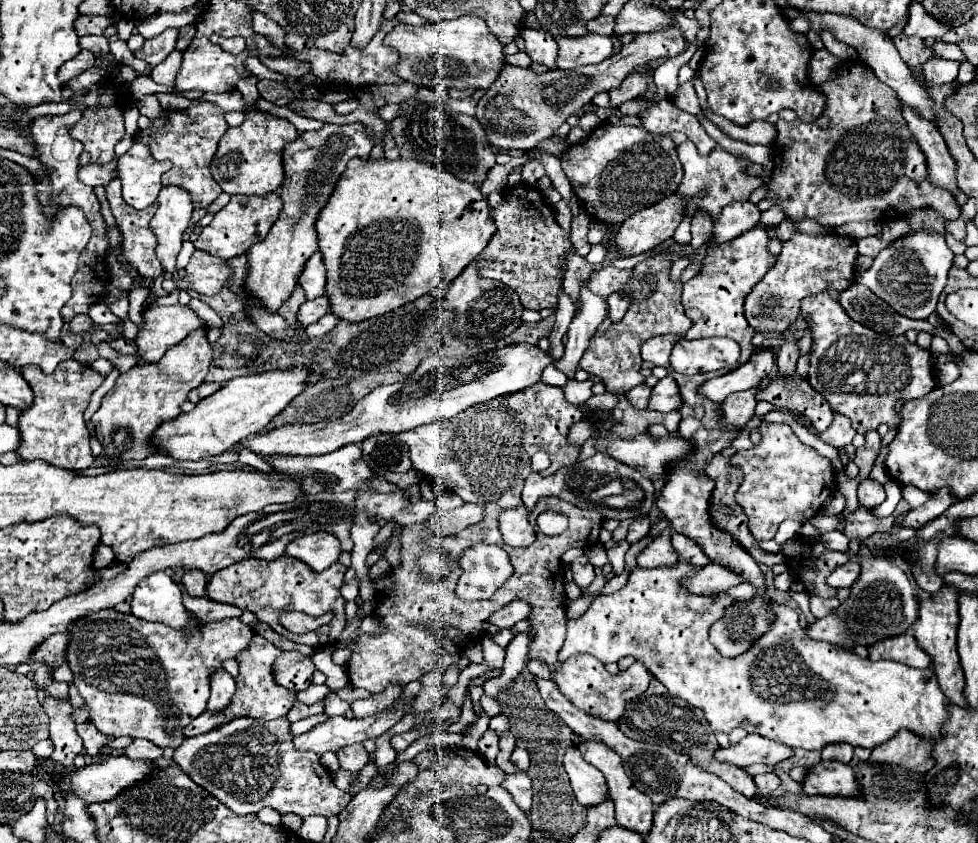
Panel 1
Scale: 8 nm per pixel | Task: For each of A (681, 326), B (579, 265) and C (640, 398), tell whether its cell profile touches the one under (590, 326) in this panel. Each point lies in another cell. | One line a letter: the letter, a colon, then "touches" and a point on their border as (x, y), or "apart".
A: touches (586, 351)
B: touches (580, 297)
C: apart

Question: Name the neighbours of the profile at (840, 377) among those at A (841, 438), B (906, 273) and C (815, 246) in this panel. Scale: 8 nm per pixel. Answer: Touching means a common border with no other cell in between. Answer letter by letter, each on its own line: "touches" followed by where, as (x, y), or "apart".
A: touches (848, 420)
B: apart
C: touches (811, 296)

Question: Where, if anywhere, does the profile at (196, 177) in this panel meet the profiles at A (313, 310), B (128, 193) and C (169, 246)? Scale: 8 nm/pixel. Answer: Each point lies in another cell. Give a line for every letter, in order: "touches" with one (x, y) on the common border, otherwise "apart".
A: apart
B: touches (156, 159)
C: touches (184, 192)

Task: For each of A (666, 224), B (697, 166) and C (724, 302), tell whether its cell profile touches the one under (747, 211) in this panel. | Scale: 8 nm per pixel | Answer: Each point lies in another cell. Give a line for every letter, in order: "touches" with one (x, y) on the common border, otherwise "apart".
A: apart
B: touches (727, 205)
C: touches (738, 235)

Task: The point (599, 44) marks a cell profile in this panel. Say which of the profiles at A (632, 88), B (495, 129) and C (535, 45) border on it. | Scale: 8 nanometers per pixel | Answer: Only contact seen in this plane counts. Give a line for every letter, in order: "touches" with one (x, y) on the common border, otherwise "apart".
A: apart
B: touches (583, 65)
C: touches (557, 51)

